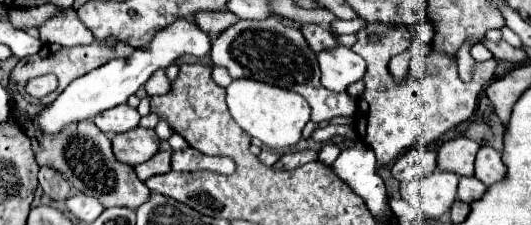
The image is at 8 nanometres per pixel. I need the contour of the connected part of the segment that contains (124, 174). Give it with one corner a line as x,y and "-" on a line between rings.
93,121
71,123
59,135
43,135
43,133
35,133
33,129
29,129
27,135
33,143
33,151
41,167
47,165
59,171
63,177
69,179
73,187
99,199
103,207
119,205
119,207
137,209
139,205
143,205
143,201
147,201
147,197
151,197
151,189
147,189
145,183
139,181
133,167
115,159
111,141
105,137
103,131
99,131
93,125

